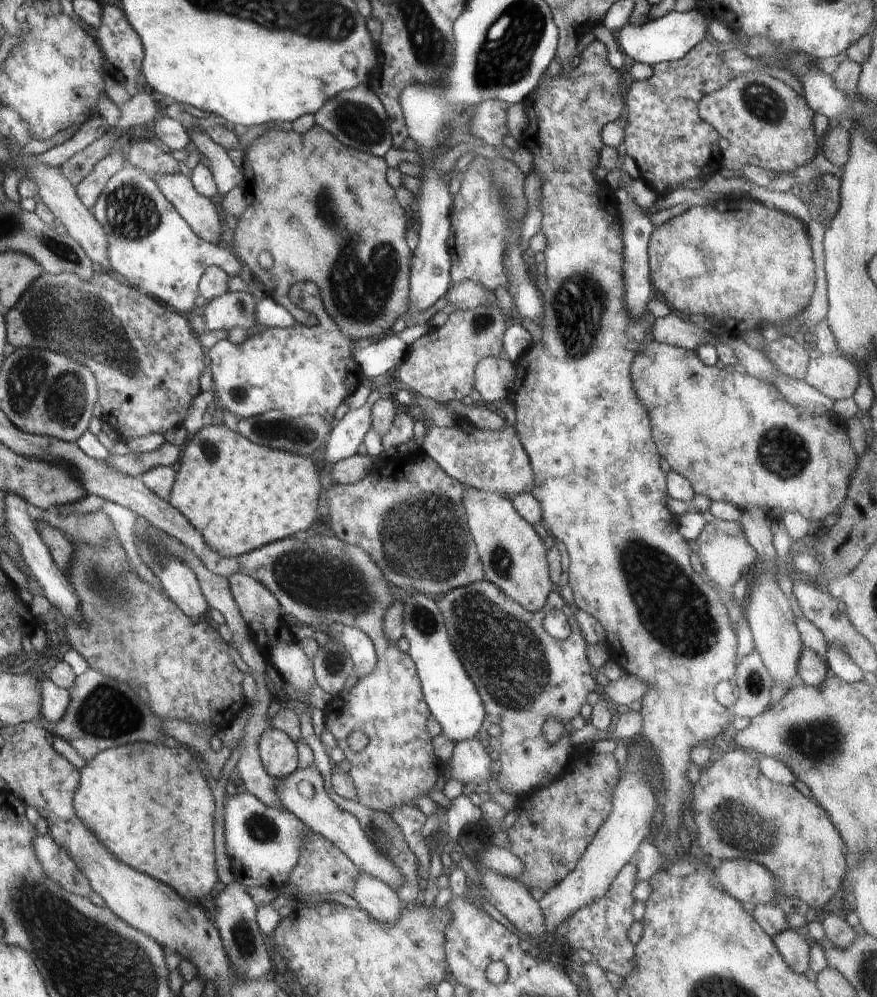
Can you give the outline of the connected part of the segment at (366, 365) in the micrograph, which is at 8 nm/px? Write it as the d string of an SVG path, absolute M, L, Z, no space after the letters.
M387 333L382 340L376 343L360 341L354 346L354 358L360 364L365 376L376 378L396 368L407 354L408 345L396 334Z

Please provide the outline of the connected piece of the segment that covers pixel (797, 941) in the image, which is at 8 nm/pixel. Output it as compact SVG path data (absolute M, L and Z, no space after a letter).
M784 928L773 938L776 948L790 970L804 974L809 969L809 952L811 944L804 936L791 928Z

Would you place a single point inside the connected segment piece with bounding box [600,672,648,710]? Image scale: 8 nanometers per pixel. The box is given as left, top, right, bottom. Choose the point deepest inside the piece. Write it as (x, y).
(627, 689)

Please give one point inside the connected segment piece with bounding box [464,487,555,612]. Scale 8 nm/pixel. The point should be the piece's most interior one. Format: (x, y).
(513, 557)

